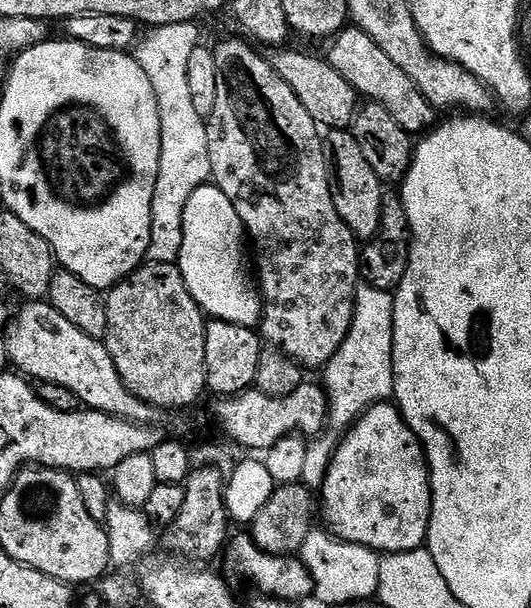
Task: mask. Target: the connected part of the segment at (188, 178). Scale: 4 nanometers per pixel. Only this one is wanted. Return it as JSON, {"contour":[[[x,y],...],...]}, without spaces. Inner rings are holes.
{"contour":[[[192,22],[149,28],[132,51],[134,60],[144,73],[148,73],[148,81],[152,81],[152,93],[156,93],[160,113],[160,169],[152,197],[152,233],[148,252],[155,263],[177,264],[184,235],[184,205],[188,205],[188,197],[192,197],[197,187],[207,186],[212,179],[207,120],[196,113],[188,86],[188,61],[192,49],[200,46],[198,26],[197,22]]]}

